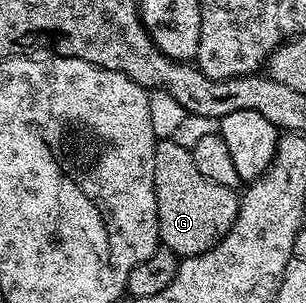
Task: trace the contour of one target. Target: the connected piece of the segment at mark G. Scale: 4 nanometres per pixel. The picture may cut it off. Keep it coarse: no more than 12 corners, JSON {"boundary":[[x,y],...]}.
{"boundary":[[156,146],[159,241],[180,258],[223,240],[239,193],[190,148]]}

